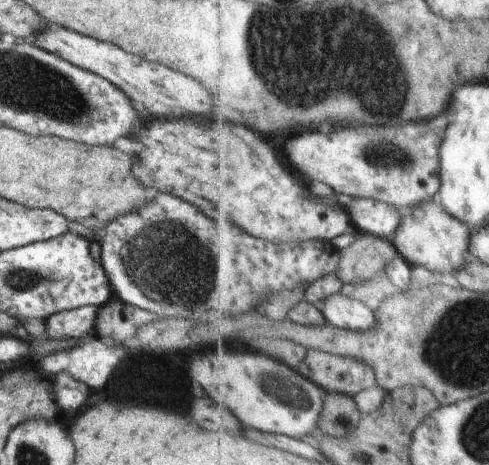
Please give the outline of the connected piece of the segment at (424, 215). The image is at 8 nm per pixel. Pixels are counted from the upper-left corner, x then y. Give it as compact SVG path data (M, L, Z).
M431 198L429 202L423 202L421 206L415 204L413 210L402 210L403 222L397 228L397 234L392 243L411 266L423 266L431 272L443 272L443 274L455 274L463 270L469 262L471 231L470 227L447 212L443 202L439 198Z

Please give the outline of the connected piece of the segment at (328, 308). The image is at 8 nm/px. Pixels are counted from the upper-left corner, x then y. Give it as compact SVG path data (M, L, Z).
M337 292L321 300L321 312L328 322L339 328L367 332L377 326L373 304L363 304L347 294Z

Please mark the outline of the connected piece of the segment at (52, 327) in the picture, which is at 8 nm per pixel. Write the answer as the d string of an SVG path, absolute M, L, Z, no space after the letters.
M81 306L49 316L44 321L46 338L53 341L60 339L85 340L88 335L91 335L97 309L91 306Z

